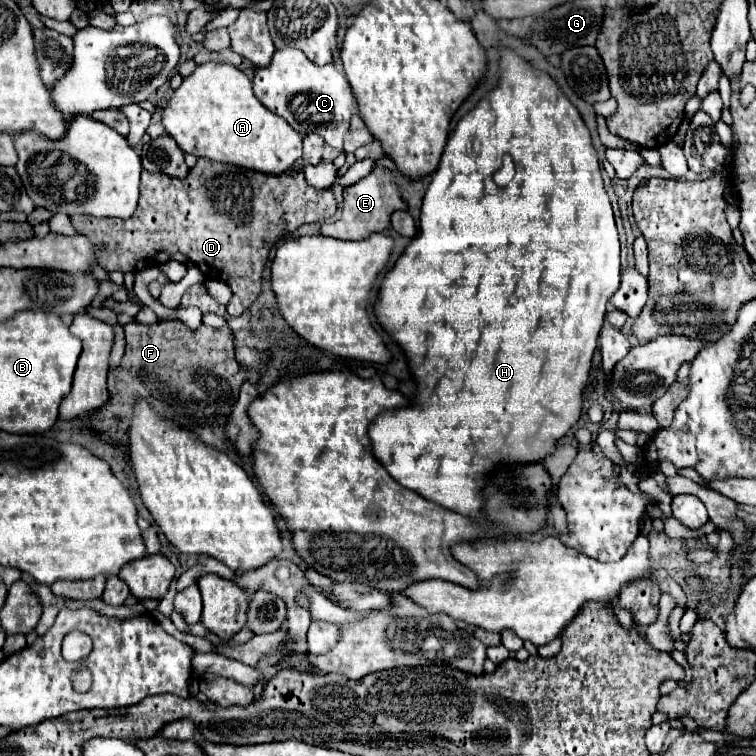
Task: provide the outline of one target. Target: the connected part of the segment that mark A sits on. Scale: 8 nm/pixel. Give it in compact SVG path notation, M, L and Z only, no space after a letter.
M206 62L196 66L196 70L184 78L180 88L168 100L168 106L162 110L162 122L166 132L178 142L178 146L194 154L196 158L208 158L216 162L226 162L234 166L244 166L264 174L280 174L288 170L302 156L302 136L288 126L286 120L272 114L252 92L250 78L232 64Z

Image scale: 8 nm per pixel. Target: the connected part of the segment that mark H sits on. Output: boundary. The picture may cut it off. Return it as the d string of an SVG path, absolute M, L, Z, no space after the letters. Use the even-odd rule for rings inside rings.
M500 48L500 54L500 84L458 122L456 130L448 138L440 166L434 172L424 196L420 234L410 240L396 264L386 272L384 280L380 282L378 298L374 302L376 320L384 328L384 332L388 332L392 340L402 346L418 392L406 408L396 408L392 412L376 416L370 428L372 454L384 464L386 472L390 472L390 476L396 478L404 488L420 492L426 500L470 518L484 514L484 480L488 480L488 472L494 472L502 464L508 466L542 462L544 458L554 454L556 442L566 436L566 432L578 422L582 412L582 394L592 368L592 356L598 344L600 328L606 318L606 304L620 284L618 232L612 206L602 184L598 154L592 146L586 124L582 122L572 102L562 94L558 84L548 74L538 72L508 48ZM504 154L510 154L514 158L516 176L508 186L500 188L494 184L492 175L500 169Z

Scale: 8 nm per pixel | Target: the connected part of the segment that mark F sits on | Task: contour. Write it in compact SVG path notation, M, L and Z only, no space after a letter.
M158 320L156 324L150 324L150 326L140 324L140 322L130 322L124 326L124 332L126 332L126 354L124 354L122 362L114 370L110 370L110 374L108 374L110 400L102 408L98 408L96 412L78 416L76 420L82 420L84 426L88 430L92 430L94 434L98 434L104 442L128 446L128 430L130 430L130 422L134 416L134 402L142 398L154 408L154 412L160 418L168 418L170 422L176 422L176 426L190 430L196 438L200 438L200 442L226 452L236 462L240 462L244 466L244 470L252 476L250 462L244 462L224 438L226 416L228 416L234 400L238 398L242 382L248 380L248 382L256 384L260 378L258 372L252 372L252 368L242 368L238 364L238 360L234 356L232 328L230 326L212 328L212 326L202 324L200 328L192 330L186 324L182 324L180 320Z

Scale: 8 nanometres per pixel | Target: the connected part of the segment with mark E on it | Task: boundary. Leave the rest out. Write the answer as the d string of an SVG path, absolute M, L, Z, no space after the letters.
M375 165L368 176L346 187L343 201L342 218L330 226L322 226L324 236L338 240L364 240L372 232L386 232L390 228L390 214L394 210L406 210L392 173L380 165Z

